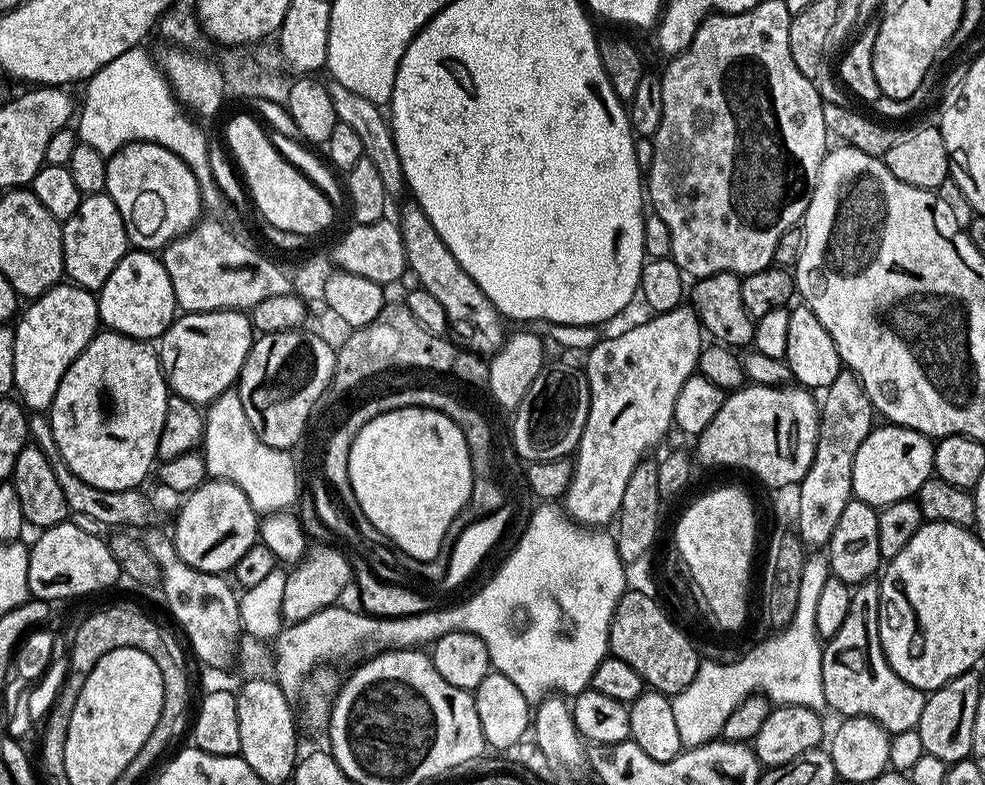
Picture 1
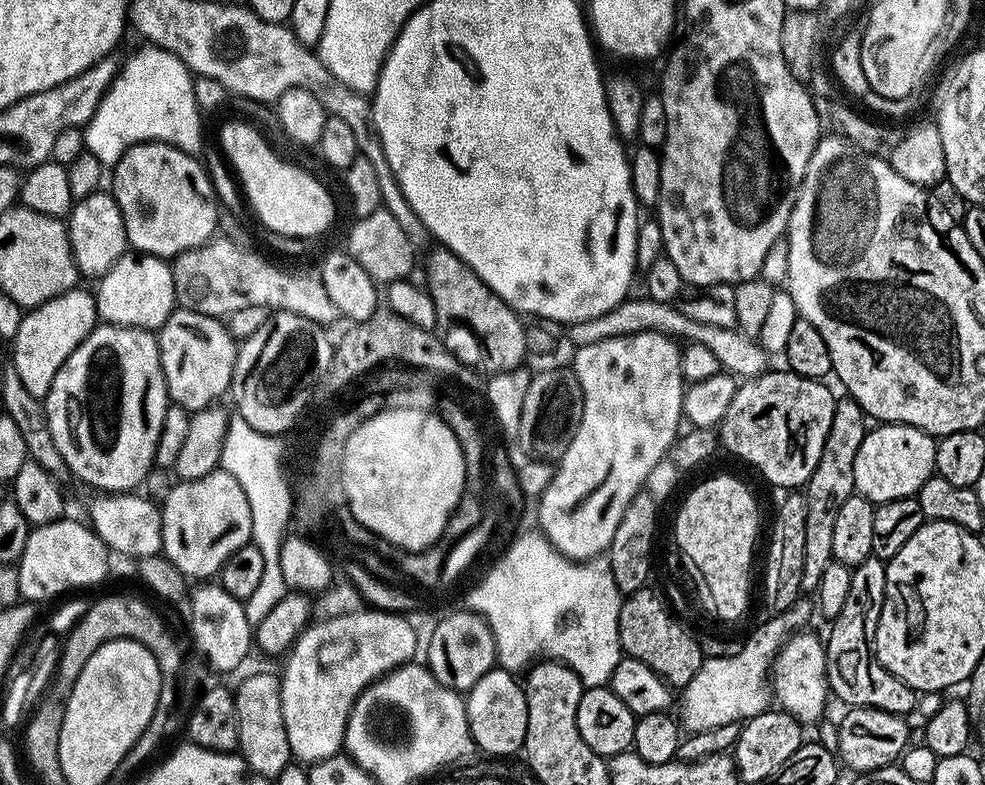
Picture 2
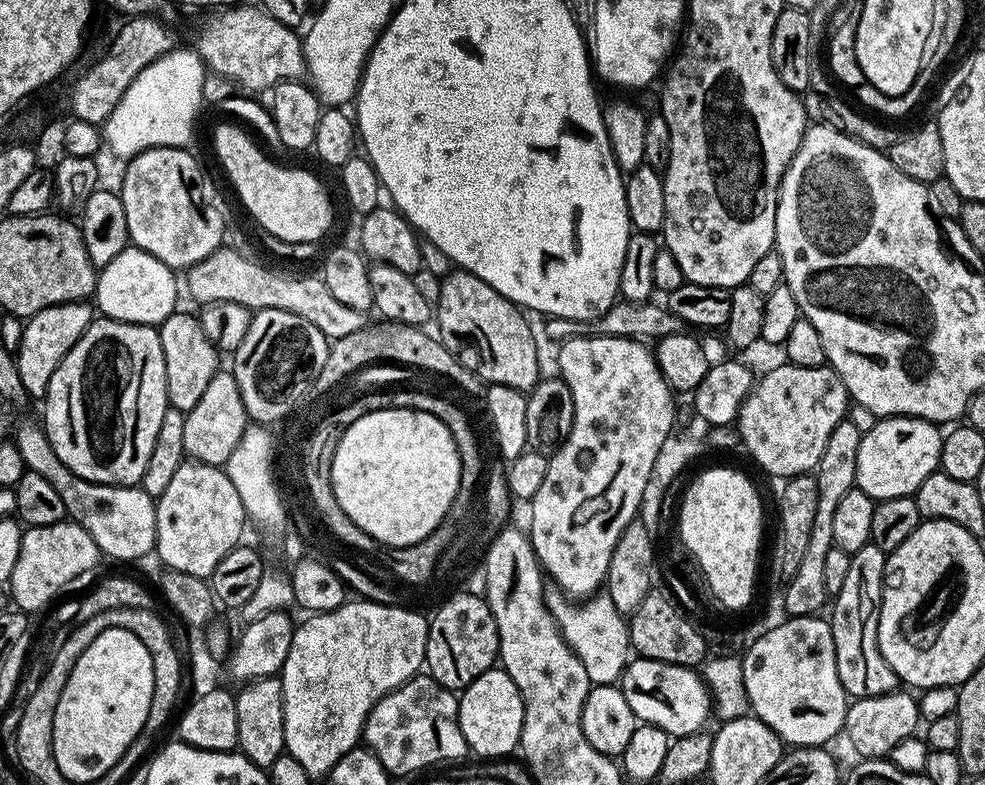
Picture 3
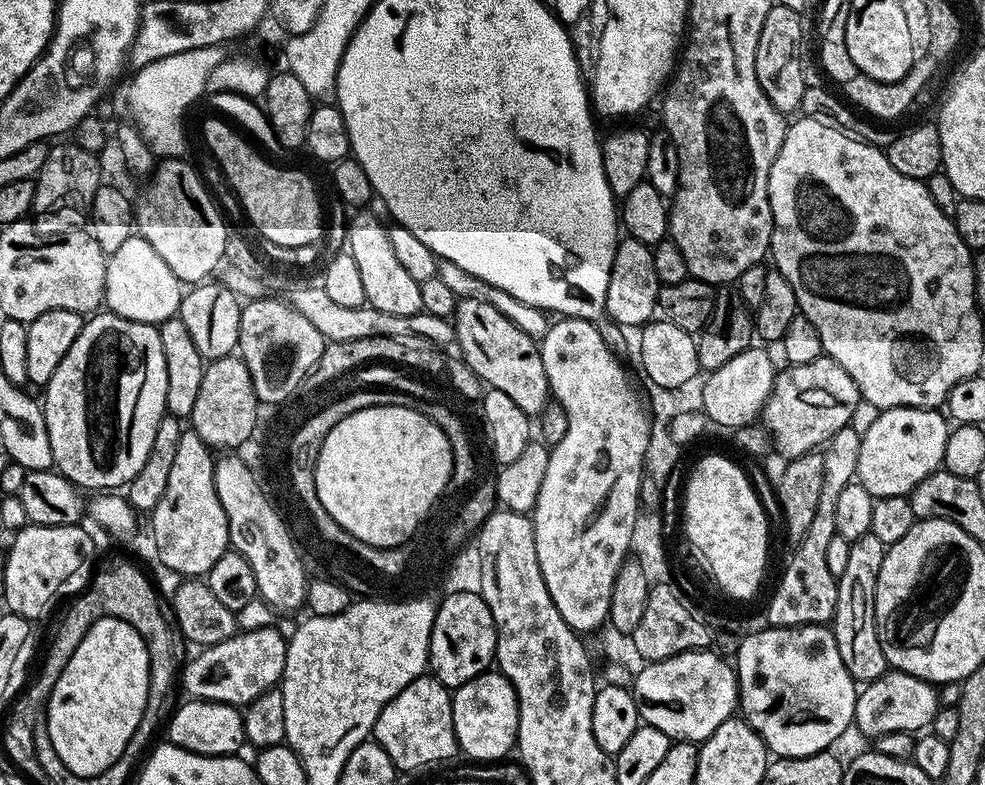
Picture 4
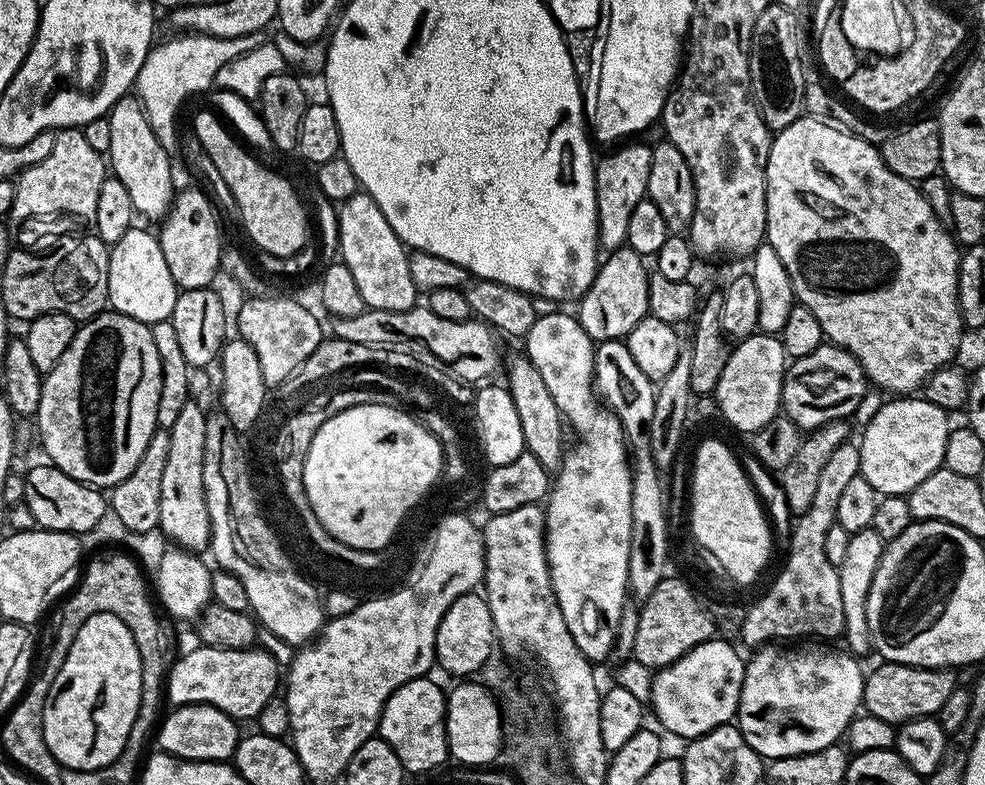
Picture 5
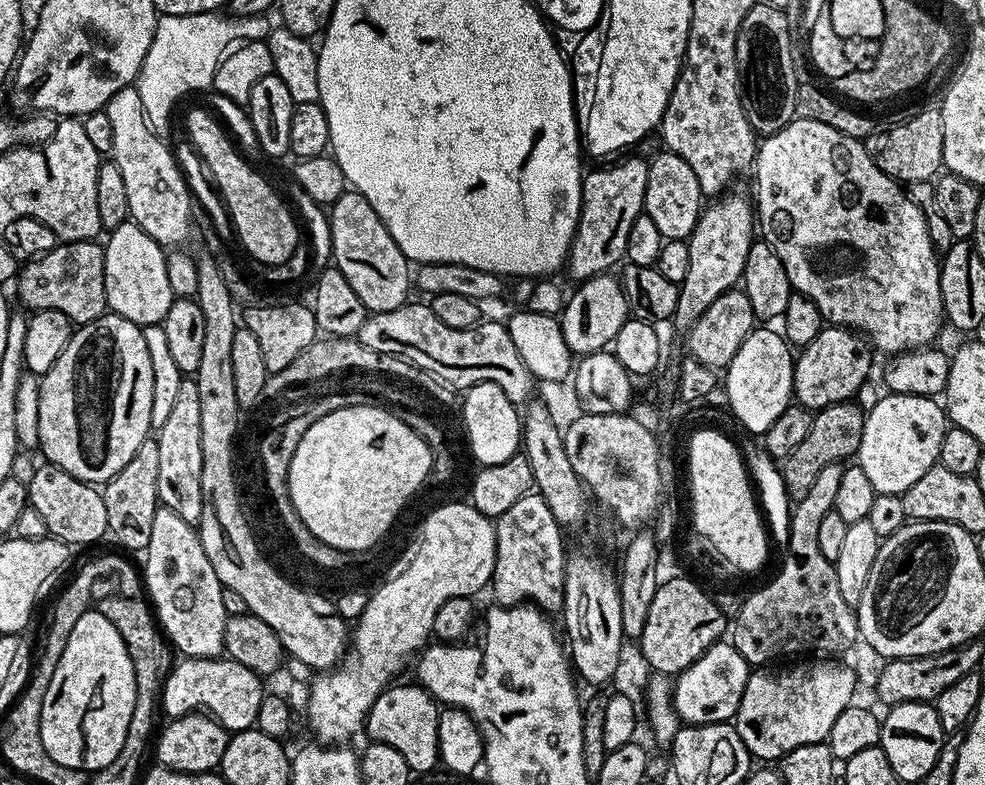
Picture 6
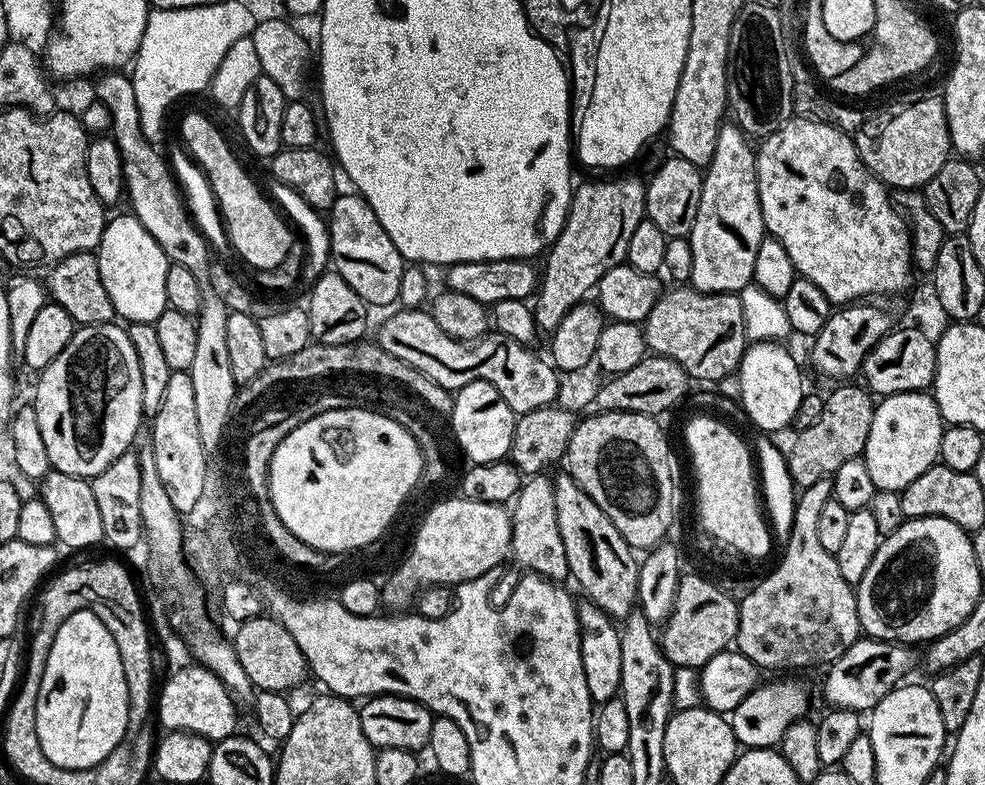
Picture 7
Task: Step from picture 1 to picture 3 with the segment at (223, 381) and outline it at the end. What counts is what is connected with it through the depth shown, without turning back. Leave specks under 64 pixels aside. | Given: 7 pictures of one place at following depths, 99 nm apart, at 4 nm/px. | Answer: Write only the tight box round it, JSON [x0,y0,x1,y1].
[158,310,218,413]

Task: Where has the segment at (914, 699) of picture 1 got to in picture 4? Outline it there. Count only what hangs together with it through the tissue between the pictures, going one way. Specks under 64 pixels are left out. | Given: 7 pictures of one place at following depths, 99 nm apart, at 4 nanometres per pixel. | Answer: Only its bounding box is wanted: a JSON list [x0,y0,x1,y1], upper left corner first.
[830,532,890,686]

